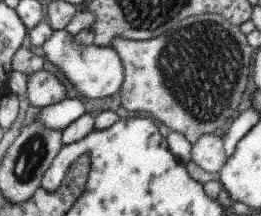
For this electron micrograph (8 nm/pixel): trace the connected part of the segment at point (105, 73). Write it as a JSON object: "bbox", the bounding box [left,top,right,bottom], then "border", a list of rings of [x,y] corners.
{"bbox":[40,30,124,98],"border":[[[55,30],[52,36],[46,40],[40,48],[42,54],[46,54],[55,66],[64,73],[76,90],[88,98],[106,98],[115,92],[119,92],[124,79],[124,65],[120,60],[120,55],[116,49],[106,46],[96,46],[96,44],[78,44],[74,37],[66,30]]]}

